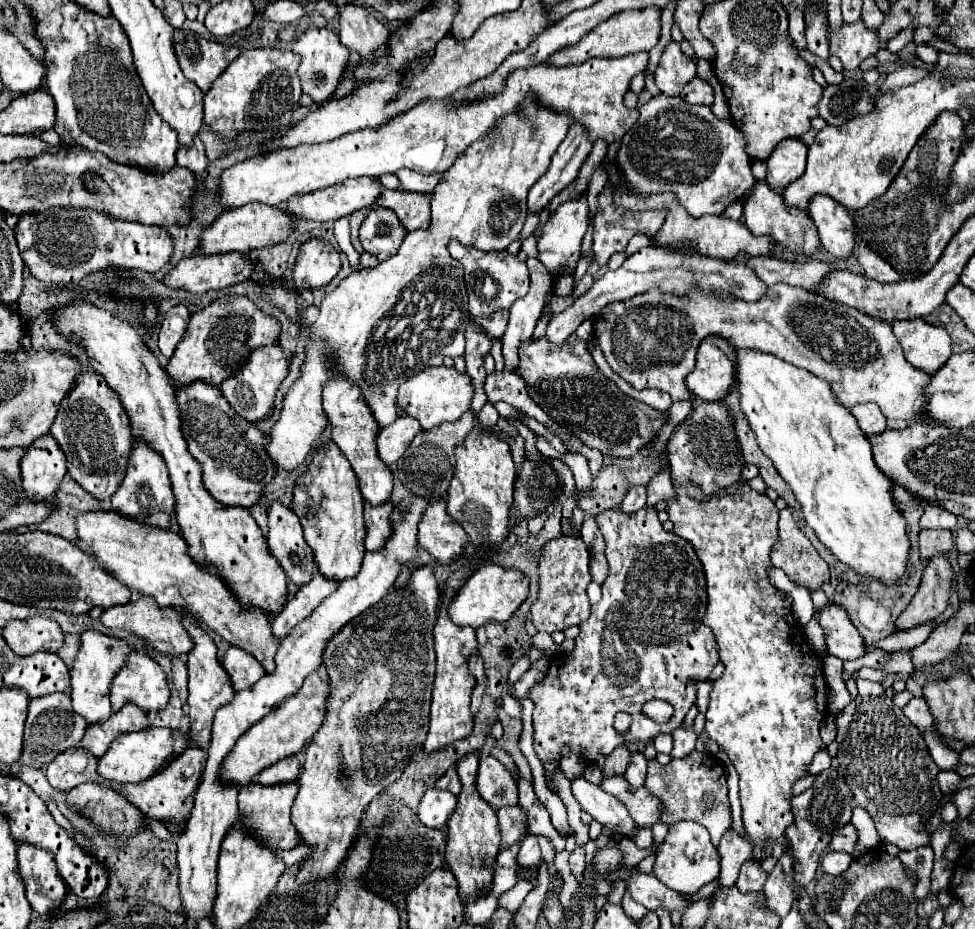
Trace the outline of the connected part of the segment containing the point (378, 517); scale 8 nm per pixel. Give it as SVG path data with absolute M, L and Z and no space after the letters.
M385 502L383 506L365 506L365 526L367 526L367 536L365 536L365 548L367 550L381 550L383 542L391 534L389 526L389 512L393 510L391 502Z

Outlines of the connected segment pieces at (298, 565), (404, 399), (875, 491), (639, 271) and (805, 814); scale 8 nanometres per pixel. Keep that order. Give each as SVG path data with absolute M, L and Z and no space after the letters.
M273 500L267 510L267 518L267 546L271 556L281 564L293 584L307 584L315 572L315 560L313 550L303 538L297 514L291 508L283 506L281 500Z
M439 366L439 368L421 370L415 378L409 378L407 382L403 382L397 394L397 402L399 402L397 406L403 410L405 416L419 420L423 430L429 430L443 422L459 420L461 414L471 408L471 398L473 398L471 378L467 374L457 372L455 368Z
M737 350L737 386L739 386L739 392L741 392L741 408L743 408L743 412L745 412L747 420L749 420L749 426L753 428L753 432L757 436L759 448L773 460L773 464L775 464L777 472L781 474L781 478L791 486L797 502L801 504L801 510L803 510L807 526L813 528L813 532L817 534L821 544L825 548L829 548L835 558L839 558L843 564L853 568L859 576L867 576L867 578L879 580L885 586L893 586L895 582L899 582L901 576L907 574L911 542L909 542L909 536L907 536L907 522L905 522L905 518L903 518L901 510L897 508L897 502L895 502L895 498L891 494L895 484L891 482L891 478L881 474L881 470L875 466L875 460L873 460L873 454L871 454L871 444L869 444L867 436L859 430L859 424L855 422L855 416L845 406L839 406L839 402L831 394L831 386L827 382L823 382L821 378L813 376L811 372L803 370L803 368L797 368L797 366L793 366L793 364L781 360L781 358L775 358L773 354L755 352L755 350Z
M641 248L635 254L631 254L623 262L621 268L617 268L615 272L609 270L601 278L597 278L595 284L585 294L581 294L567 310L553 314L549 324L547 324L545 338L553 344L563 344L567 340L567 336L573 334L575 328L585 318L593 318L609 302L633 298L635 294L639 294L639 290L645 292L645 290L659 286L663 292L685 294L687 288L693 284L697 284L703 290L713 292L717 296L719 294L731 294L731 296L743 298L747 302L755 302L767 292L767 284L761 282L755 276L755 272L751 272L751 268L747 268L747 266L733 266L733 264L727 264L725 260L715 260L715 258L707 258L707 256L681 256L681 254L663 252L659 248Z
M837 768L823 770L815 774L813 784L809 790L801 792L793 798L793 810L795 810L795 826L787 830L787 836L793 838L793 858L795 858L795 878L799 878L799 886L807 886L815 878L815 870L819 866L819 856L829 846L831 836L839 826L849 824L851 820L851 788L847 786L845 778L839 774Z

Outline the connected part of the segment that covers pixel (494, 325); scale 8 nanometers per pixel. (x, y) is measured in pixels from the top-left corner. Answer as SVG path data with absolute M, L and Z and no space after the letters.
M497 310L495 314L491 314L491 318L479 318L475 322L481 324L489 336L501 338L507 328L507 320L509 320L509 310Z

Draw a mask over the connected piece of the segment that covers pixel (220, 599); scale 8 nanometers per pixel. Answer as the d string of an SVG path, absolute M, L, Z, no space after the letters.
M113 510L87 512L77 516L77 532L79 538L99 558L103 568L117 580L133 590L139 590L145 596L153 596L159 606L173 606L199 618L223 640L233 646L237 644L239 648L253 654L267 672L275 670L279 638L275 638L271 632L273 616L261 608L243 606L217 572L207 572L203 564L191 558L187 542L179 534L135 522L133 518L127 518Z

